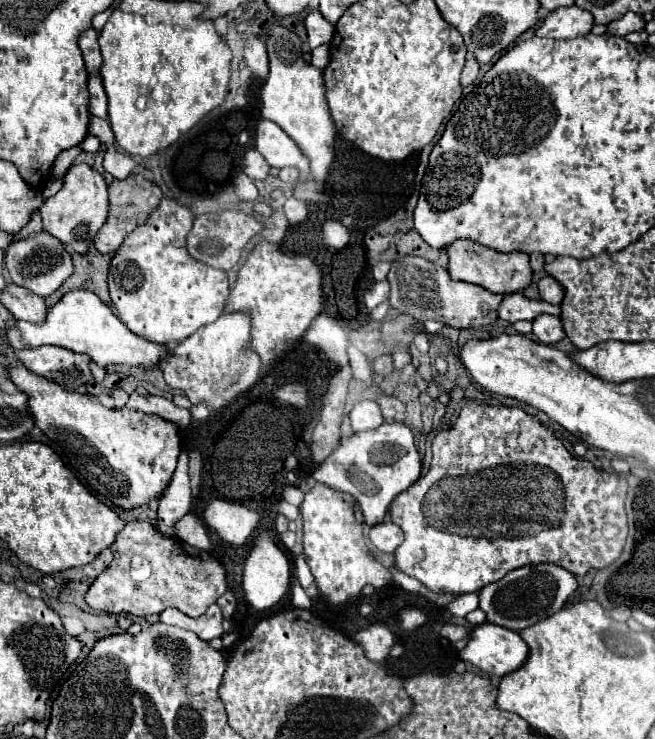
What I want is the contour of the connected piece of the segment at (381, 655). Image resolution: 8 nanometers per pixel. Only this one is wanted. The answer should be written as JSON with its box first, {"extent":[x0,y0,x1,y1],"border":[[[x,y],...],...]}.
{"extent":[351,624,395,662],"border":[[[379,624],[379,628],[377,626],[374,627],[374,634],[373,627],[362,629],[358,633],[353,634],[351,640],[357,642],[363,648],[365,656],[369,660],[373,660],[373,662],[385,660],[387,654],[389,654],[389,648],[395,644],[395,636],[393,636],[393,632],[385,624],[382,624],[382,626]]]}

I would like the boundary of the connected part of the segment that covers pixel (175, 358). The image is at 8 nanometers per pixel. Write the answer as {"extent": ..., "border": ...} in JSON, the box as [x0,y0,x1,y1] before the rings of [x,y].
{"extent":[159,312,259,412],"border":[[[247,312],[225,314],[213,324],[199,328],[193,336],[175,346],[163,362],[159,362],[165,382],[171,388],[179,388],[191,400],[191,404],[205,404],[217,412],[227,408],[239,396],[243,396],[259,378],[259,356],[247,350],[251,318]]]}

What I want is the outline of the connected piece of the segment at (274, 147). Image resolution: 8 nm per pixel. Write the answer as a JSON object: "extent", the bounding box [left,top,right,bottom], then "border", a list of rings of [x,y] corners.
{"extent":[255,120,311,182],"border":[[[261,120],[257,124],[255,146],[271,166],[275,166],[275,168],[295,166],[303,174],[303,180],[305,182],[309,180],[309,176],[311,176],[309,158],[305,154],[301,154],[299,146],[275,122]]]}

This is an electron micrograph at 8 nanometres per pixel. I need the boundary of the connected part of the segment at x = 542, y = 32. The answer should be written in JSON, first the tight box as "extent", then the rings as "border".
{"extent":[537,6,593,38],"border":[[[579,6],[559,8],[553,10],[537,28],[537,36],[543,38],[579,38],[591,32],[593,28],[593,14],[581,10]]]}

